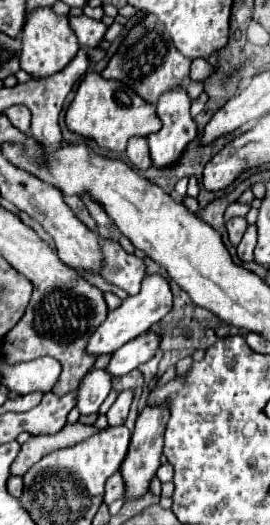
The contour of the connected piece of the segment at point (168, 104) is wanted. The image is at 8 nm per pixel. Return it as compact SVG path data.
M184 87L170 89L158 99L158 117L162 129L148 137L152 163L156 167L168 167L180 159L184 147L196 139L196 123L190 115L190 97Z

